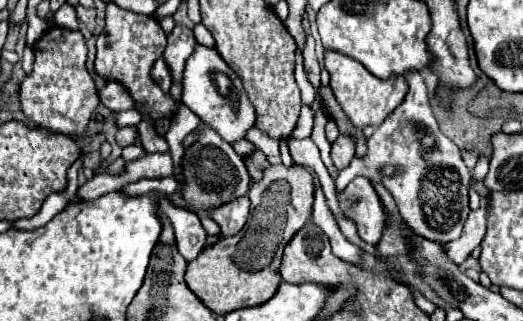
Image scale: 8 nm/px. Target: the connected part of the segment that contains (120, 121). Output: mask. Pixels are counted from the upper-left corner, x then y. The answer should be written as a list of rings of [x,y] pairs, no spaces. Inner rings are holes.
[[[128,110],[122,112],[115,112],[114,119],[117,127],[120,129],[124,126],[137,125],[142,120],[142,116],[139,112],[135,110]]]

